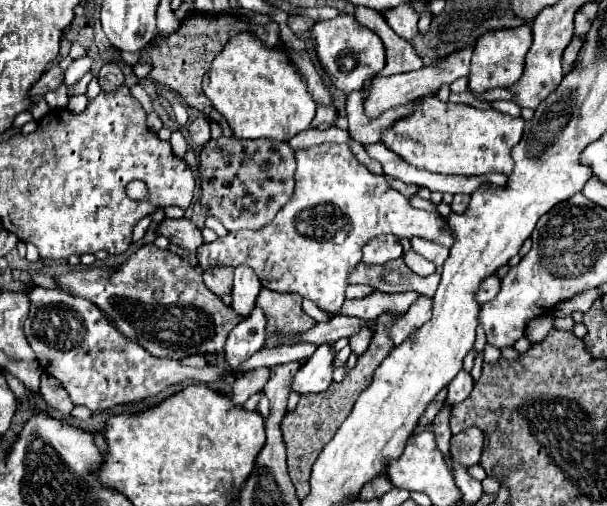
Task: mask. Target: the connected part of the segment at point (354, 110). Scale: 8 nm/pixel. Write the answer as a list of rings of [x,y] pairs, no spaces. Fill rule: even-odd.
[[[352,92],[346,96],[346,114],[348,114],[348,134],[354,140],[368,140],[368,142],[376,142],[380,140],[382,130],[386,130],[388,126],[394,124],[394,120],[398,120],[402,114],[406,114],[412,104],[406,104],[404,108],[394,108],[394,110],[386,110],[382,112],[378,118],[368,120],[366,112],[364,112],[364,100],[362,100],[362,92]]]

